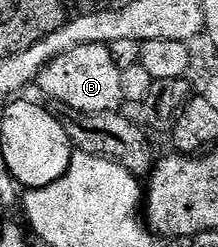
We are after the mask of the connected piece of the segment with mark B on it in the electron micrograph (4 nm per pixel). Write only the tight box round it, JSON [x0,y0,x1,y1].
[36,45,126,113]

